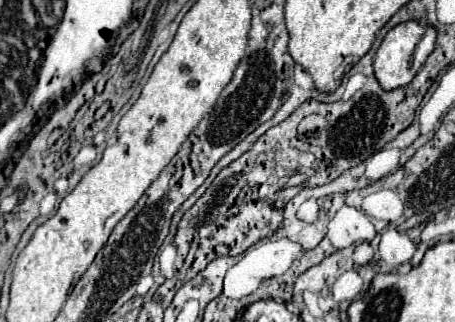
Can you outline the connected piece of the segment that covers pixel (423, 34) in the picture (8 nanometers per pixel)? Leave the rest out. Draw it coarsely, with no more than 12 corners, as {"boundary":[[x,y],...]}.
{"boundary":[[417,20],[385,34],[373,62],[385,90],[407,86],[437,30]]}

